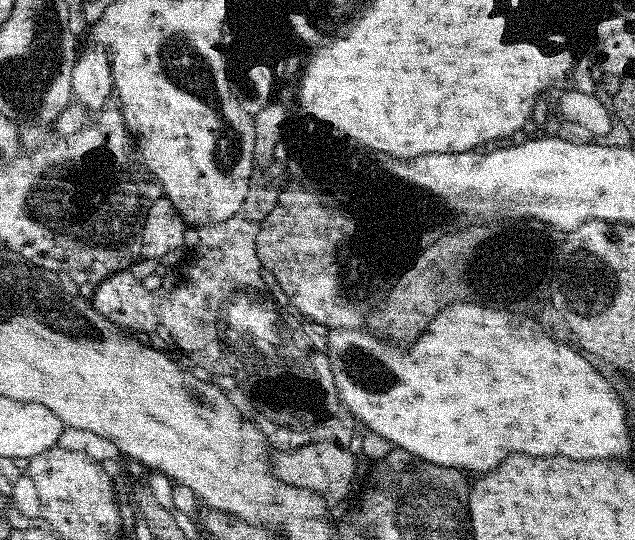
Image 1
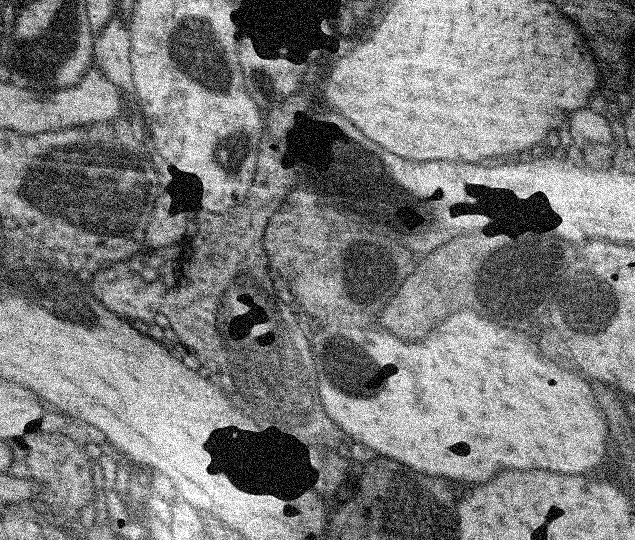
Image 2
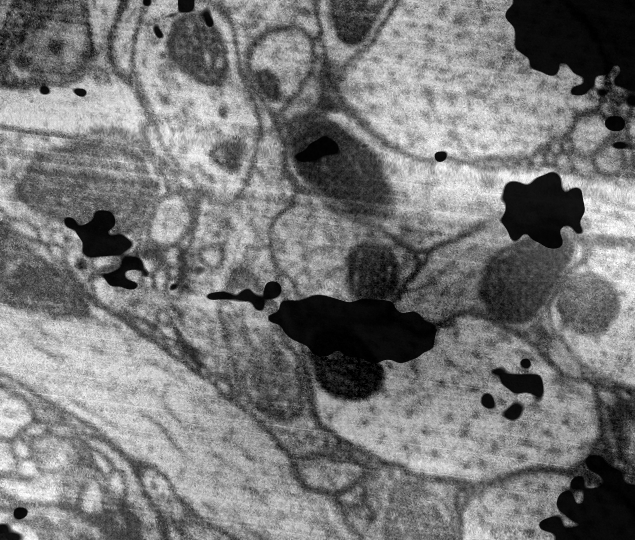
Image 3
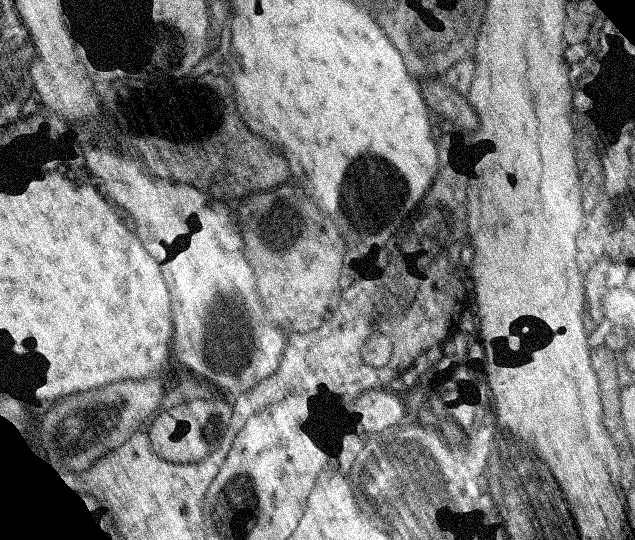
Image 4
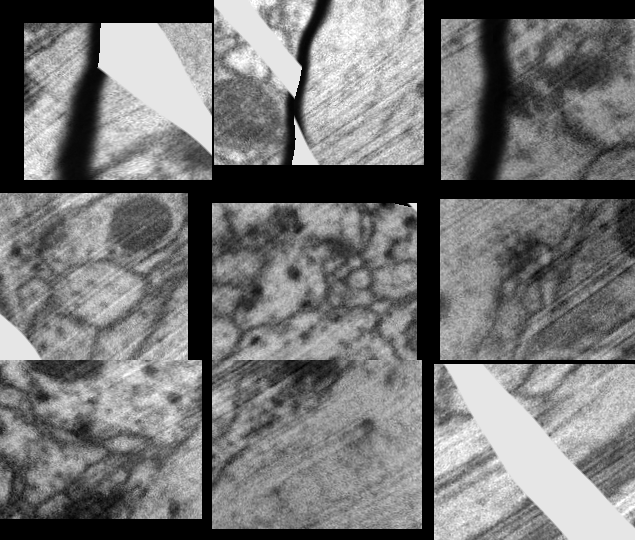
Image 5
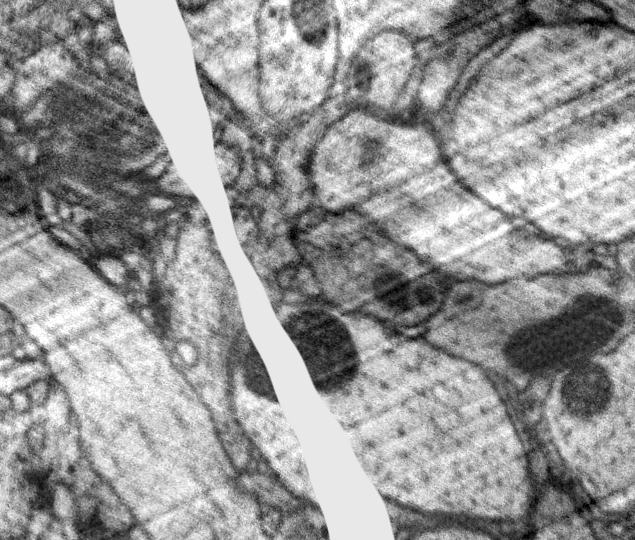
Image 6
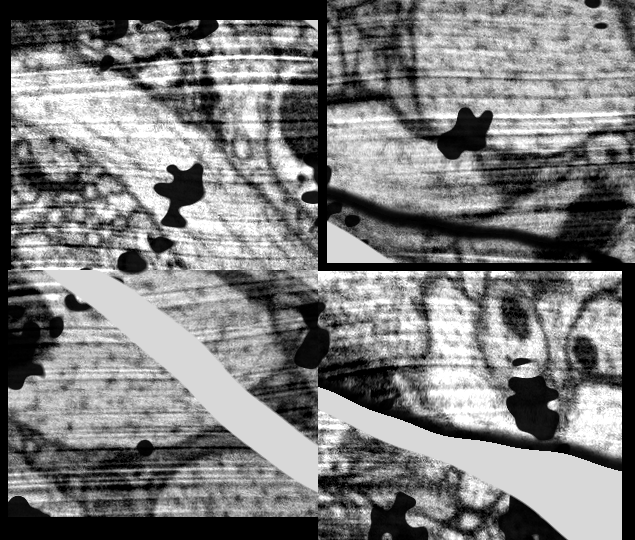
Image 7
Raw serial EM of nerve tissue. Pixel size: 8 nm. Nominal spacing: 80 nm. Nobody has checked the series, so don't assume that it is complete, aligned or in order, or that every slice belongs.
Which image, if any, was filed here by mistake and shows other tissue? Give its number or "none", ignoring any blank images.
5

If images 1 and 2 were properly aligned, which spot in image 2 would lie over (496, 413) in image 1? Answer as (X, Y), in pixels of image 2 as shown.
(486, 425)

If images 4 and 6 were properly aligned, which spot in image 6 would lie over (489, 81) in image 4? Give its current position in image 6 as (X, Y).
(239, 516)

